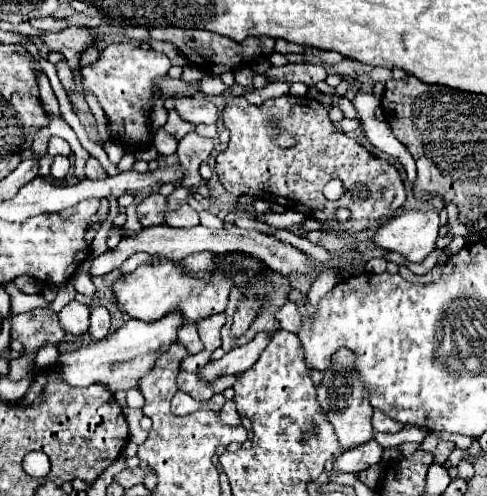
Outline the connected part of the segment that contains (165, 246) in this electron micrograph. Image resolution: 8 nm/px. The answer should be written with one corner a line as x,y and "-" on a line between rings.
152,225
146,227
142,231
138,231
132,237
122,237
120,243
116,245
116,249
108,249
104,255
94,257
92,259
92,277
104,277
110,275
112,271
120,269
122,263
134,255
134,253
148,253
152,257
164,257
164,259
174,259
174,261
182,261
184,257
198,253
198,251
210,251
216,255
222,253
244,253
244,255
254,255
260,257
260,261
264,261
268,265
268,269
284,273
284,275
306,275
306,273
314,273
316,269
312,267
312,259
302,253
300,249
278,241
276,237
268,237
260,231
252,231
252,229
238,229
238,227
230,227
230,229
208,229
204,225
192,227
192,229
174,229
168,225

